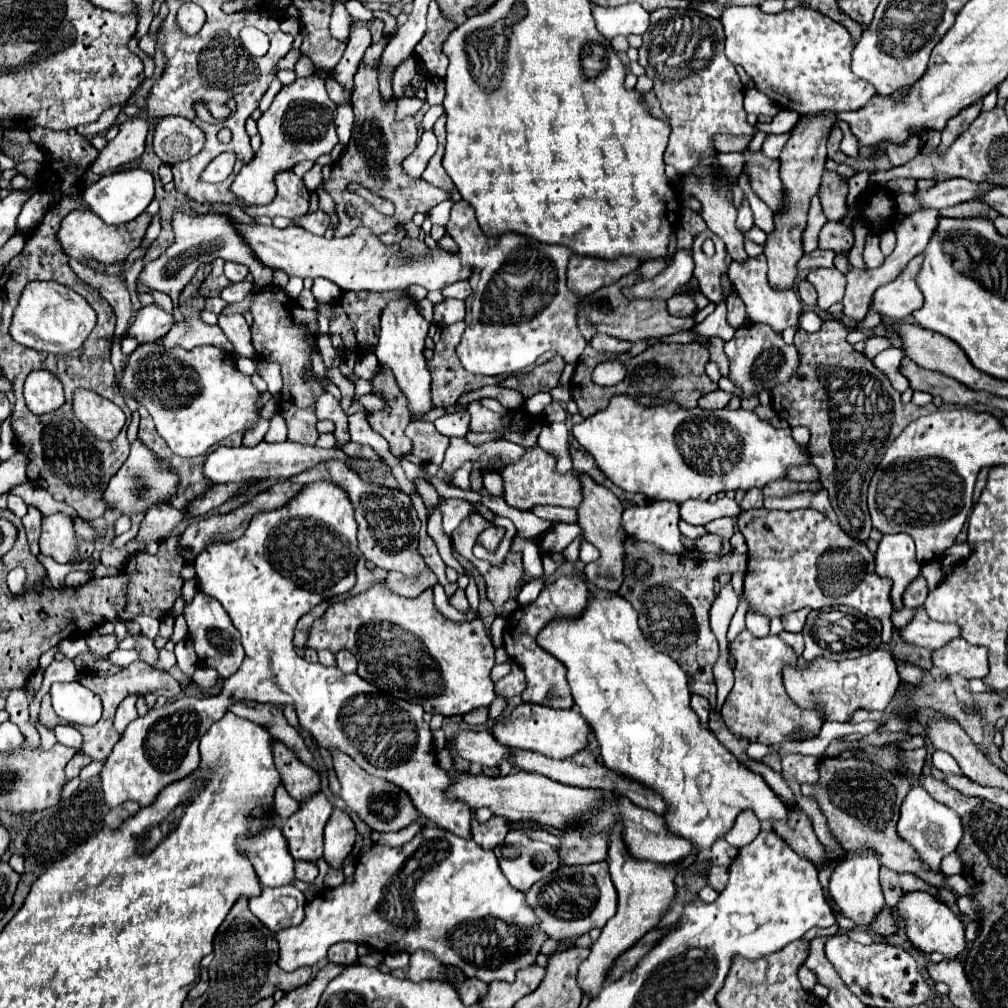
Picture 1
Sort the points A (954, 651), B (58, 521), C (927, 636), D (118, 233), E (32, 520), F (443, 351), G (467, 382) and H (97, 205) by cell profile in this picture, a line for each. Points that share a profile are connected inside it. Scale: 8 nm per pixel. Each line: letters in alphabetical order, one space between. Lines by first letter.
A
B
C
D
E
F G
H

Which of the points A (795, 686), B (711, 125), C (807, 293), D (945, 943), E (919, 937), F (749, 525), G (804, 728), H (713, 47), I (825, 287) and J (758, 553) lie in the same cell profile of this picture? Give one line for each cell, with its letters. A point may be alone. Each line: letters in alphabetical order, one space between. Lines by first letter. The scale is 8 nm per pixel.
A
B H
C
D E
F J
G
I

